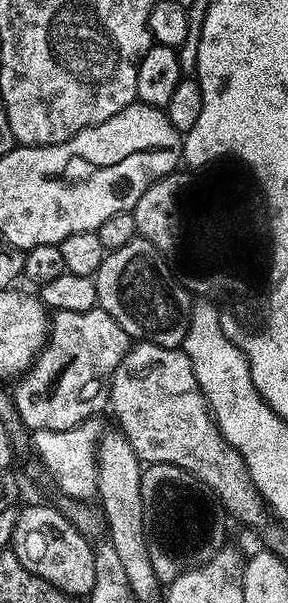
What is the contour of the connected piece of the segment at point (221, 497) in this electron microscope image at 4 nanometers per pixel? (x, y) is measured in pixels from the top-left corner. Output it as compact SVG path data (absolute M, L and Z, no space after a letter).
M151 341L131 344L110 380L108 405L111 410L114 408L117 426L132 443L139 461L146 465L168 463L188 471L209 487L217 504L236 520L246 525L261 523L264 505L248 475L248 467L222 437L192 363L181 348L160 347Z

